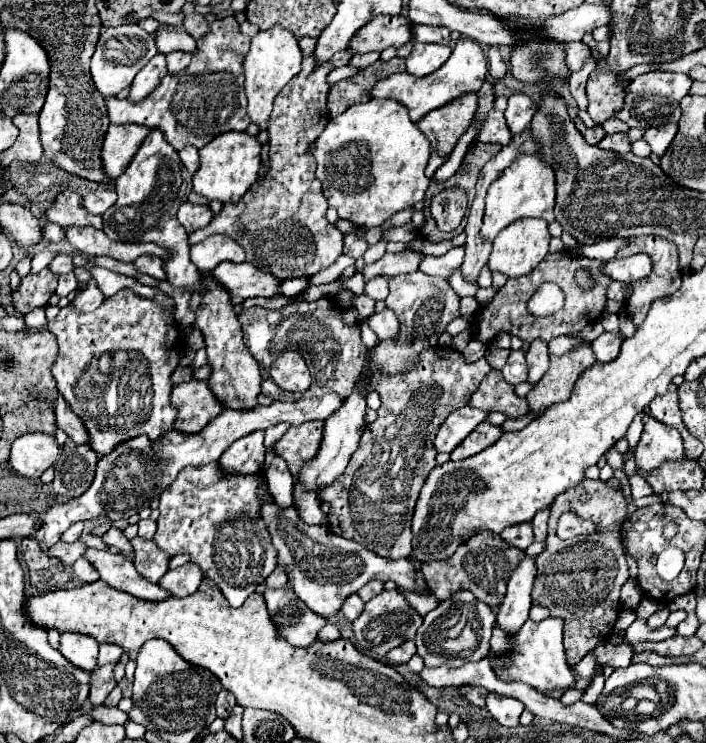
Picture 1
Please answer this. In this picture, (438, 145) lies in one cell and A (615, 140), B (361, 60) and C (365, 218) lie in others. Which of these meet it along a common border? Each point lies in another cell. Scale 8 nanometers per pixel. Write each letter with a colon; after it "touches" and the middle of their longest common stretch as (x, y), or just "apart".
A: apart
B: apart
C: touches (429, 150)

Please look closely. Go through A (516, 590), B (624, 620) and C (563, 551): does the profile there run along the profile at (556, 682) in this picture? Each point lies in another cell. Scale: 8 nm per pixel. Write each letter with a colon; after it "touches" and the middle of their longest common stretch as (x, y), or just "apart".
A: touches (516, 633)
B: apart
C: touches (562, 639)

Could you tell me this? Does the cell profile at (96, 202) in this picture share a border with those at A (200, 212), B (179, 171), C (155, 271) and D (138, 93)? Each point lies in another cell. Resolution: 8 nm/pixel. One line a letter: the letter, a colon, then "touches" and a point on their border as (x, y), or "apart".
A: apart
B: touches (114, 203)
C: apart
D: apart

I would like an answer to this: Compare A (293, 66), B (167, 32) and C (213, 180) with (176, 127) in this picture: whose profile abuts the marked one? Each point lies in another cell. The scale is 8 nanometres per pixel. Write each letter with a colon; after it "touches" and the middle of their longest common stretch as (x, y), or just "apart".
A: touches (243, 82)
B: touches (195, 47)
C: touches (221, 134)

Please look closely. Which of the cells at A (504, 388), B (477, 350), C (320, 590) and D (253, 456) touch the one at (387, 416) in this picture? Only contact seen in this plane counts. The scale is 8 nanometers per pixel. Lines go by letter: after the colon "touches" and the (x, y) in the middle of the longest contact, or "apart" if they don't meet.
A: touches (478, 385)
B: touches (470, 361)
C: touches (363, 546)
D: apart

